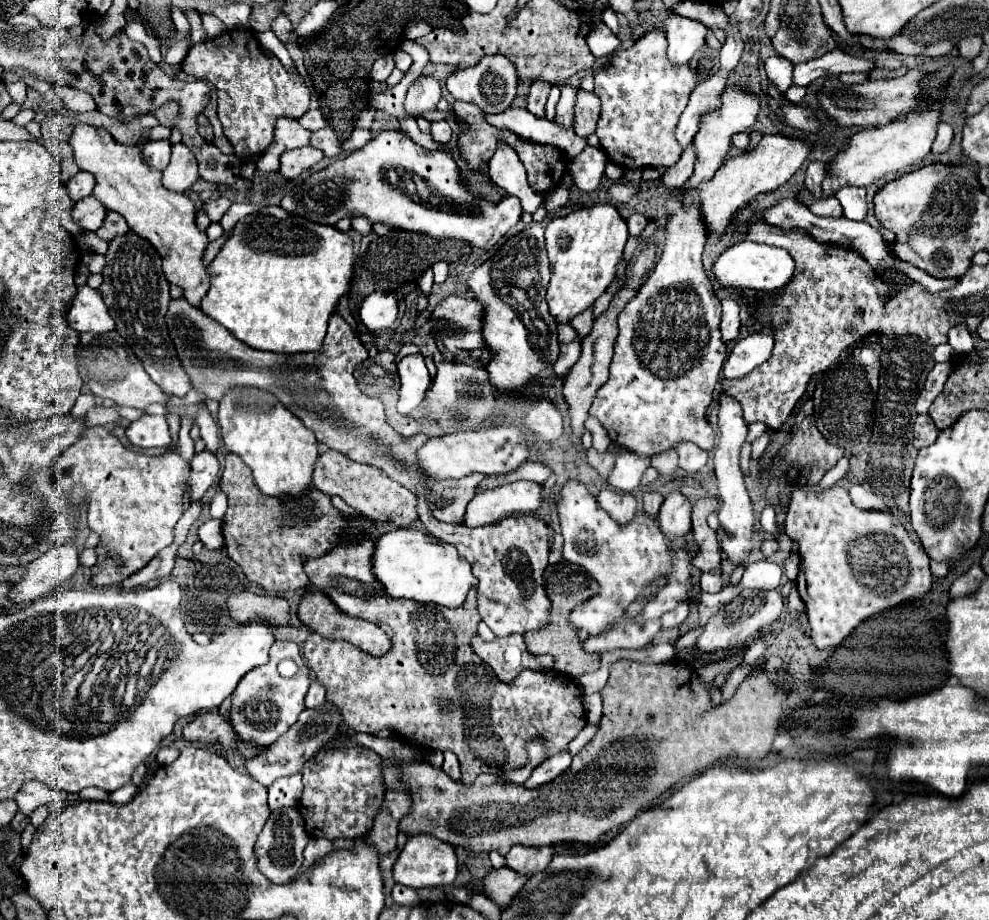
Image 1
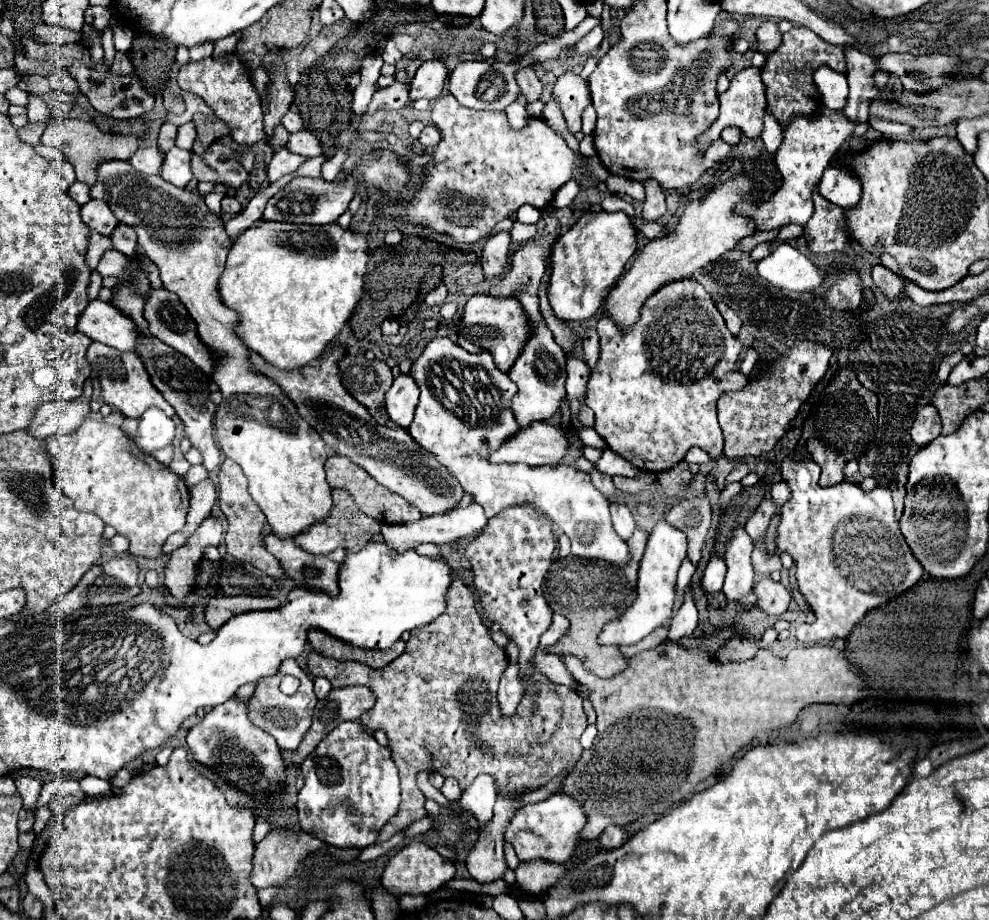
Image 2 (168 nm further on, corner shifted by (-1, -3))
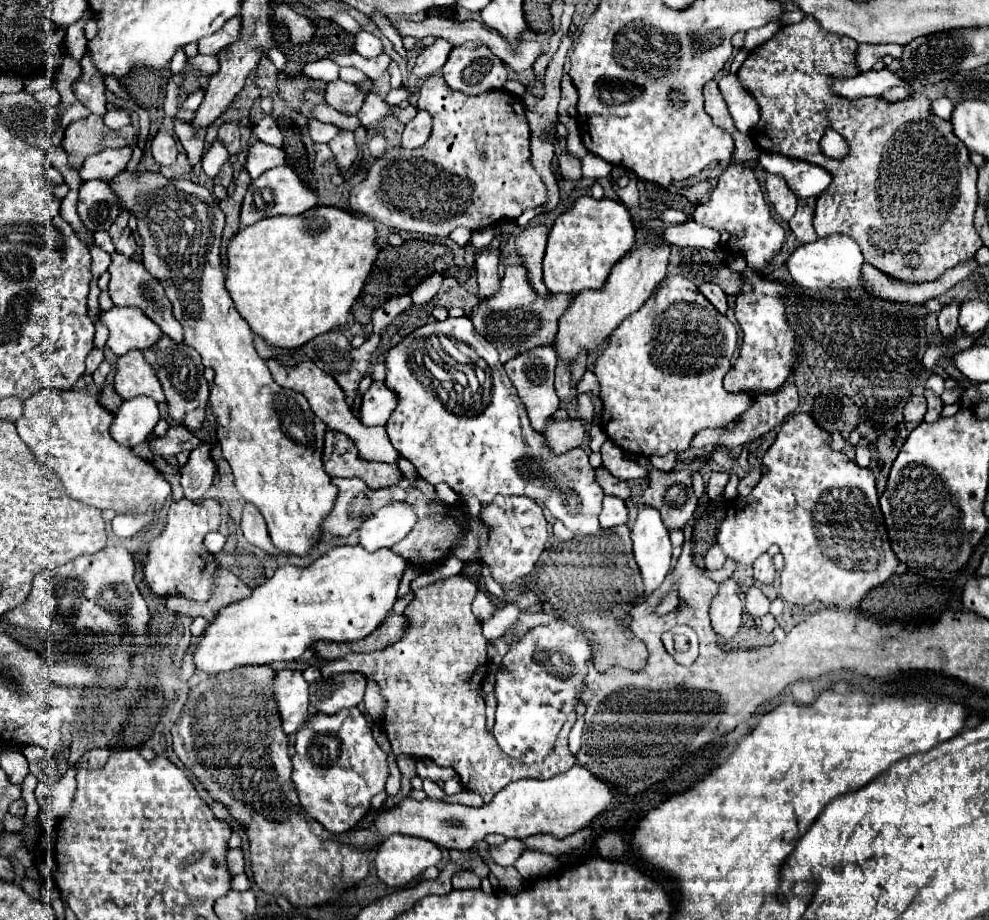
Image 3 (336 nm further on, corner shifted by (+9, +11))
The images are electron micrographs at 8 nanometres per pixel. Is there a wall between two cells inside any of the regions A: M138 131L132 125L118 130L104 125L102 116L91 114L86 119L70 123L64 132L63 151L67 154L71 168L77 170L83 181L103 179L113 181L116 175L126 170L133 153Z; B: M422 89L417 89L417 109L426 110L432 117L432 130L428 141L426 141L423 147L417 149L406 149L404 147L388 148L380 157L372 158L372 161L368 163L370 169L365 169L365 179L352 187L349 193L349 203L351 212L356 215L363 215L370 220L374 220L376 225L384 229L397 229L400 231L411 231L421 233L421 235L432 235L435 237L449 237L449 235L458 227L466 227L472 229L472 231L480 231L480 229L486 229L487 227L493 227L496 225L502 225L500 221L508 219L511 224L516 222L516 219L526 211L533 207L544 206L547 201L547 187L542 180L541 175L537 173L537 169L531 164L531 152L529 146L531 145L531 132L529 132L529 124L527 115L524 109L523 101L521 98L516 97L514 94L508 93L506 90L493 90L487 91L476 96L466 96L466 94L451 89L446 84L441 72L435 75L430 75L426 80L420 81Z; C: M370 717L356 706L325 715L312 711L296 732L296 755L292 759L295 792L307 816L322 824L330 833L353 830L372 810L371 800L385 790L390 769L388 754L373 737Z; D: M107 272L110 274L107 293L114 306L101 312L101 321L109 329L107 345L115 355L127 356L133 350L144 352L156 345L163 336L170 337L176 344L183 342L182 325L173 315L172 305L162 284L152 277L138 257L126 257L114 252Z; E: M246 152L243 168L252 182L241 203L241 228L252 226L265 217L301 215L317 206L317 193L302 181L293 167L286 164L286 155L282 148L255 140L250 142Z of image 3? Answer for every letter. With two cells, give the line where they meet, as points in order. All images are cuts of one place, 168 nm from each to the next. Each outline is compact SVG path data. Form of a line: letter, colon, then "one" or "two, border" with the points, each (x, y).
A: two, border (131, 147), (103, 148), (99, 152), (90, 154), (78, 167), (78, 170)
B: one
C: one
D: two, border (114, 306), (137, 306), (165, 335)
E: two, border (287, 164), (270, 167), (252, 180)

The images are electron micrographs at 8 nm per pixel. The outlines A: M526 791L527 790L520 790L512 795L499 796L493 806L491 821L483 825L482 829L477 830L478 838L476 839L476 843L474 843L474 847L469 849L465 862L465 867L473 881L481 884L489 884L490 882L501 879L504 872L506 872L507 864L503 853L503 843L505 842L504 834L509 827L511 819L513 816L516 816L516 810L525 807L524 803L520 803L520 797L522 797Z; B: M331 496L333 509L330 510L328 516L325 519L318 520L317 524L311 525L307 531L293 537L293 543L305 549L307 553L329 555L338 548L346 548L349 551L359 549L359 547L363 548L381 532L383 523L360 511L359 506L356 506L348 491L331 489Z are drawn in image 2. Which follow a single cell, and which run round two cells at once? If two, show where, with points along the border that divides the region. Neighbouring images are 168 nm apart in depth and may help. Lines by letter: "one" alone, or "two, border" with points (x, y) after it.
A: one
B: one

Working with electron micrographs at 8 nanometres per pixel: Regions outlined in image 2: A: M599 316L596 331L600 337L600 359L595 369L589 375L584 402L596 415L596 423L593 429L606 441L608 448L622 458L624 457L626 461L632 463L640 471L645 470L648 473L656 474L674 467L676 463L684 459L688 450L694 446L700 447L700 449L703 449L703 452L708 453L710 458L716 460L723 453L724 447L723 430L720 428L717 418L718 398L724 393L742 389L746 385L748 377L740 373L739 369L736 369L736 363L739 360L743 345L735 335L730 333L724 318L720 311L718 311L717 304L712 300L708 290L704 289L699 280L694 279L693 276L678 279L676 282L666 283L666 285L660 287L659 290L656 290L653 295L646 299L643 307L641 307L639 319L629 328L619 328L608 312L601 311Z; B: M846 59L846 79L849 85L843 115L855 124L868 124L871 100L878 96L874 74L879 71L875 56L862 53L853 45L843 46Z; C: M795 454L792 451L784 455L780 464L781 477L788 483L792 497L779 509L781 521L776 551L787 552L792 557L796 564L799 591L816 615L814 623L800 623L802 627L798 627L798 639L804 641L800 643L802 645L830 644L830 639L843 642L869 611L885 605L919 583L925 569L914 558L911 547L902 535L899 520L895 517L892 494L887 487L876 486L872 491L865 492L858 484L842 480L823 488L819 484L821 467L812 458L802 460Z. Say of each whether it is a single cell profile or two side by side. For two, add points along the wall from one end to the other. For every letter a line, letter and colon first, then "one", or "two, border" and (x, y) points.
A: one
B: one
C: one

